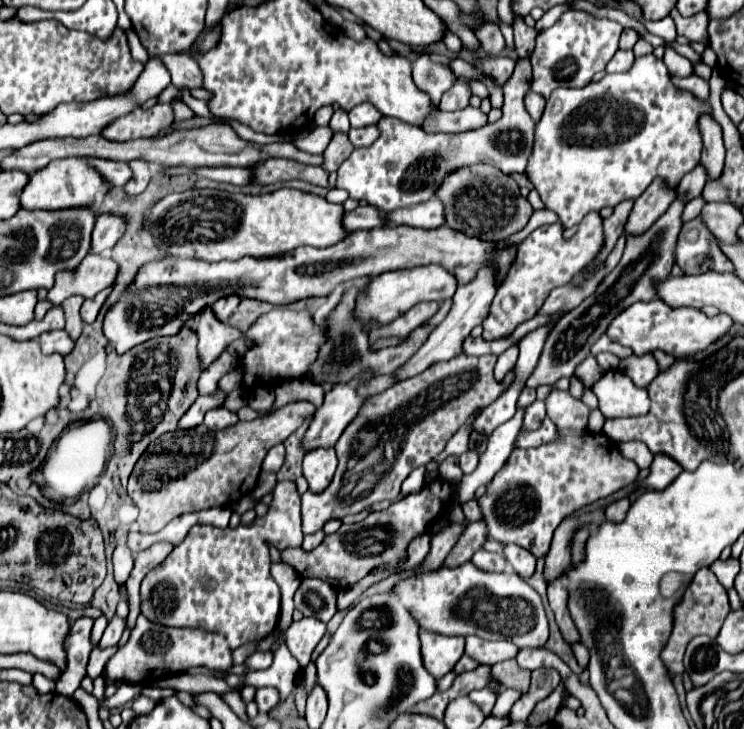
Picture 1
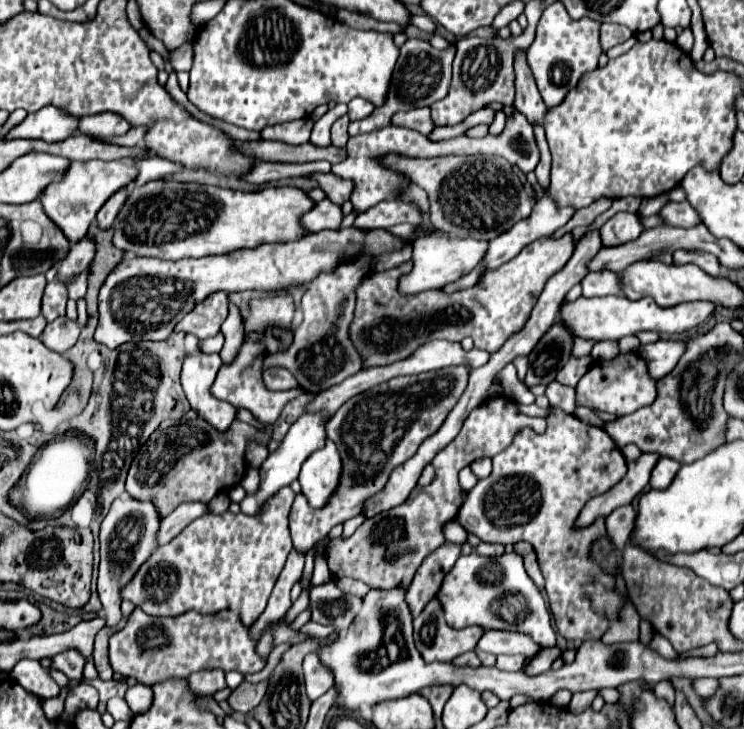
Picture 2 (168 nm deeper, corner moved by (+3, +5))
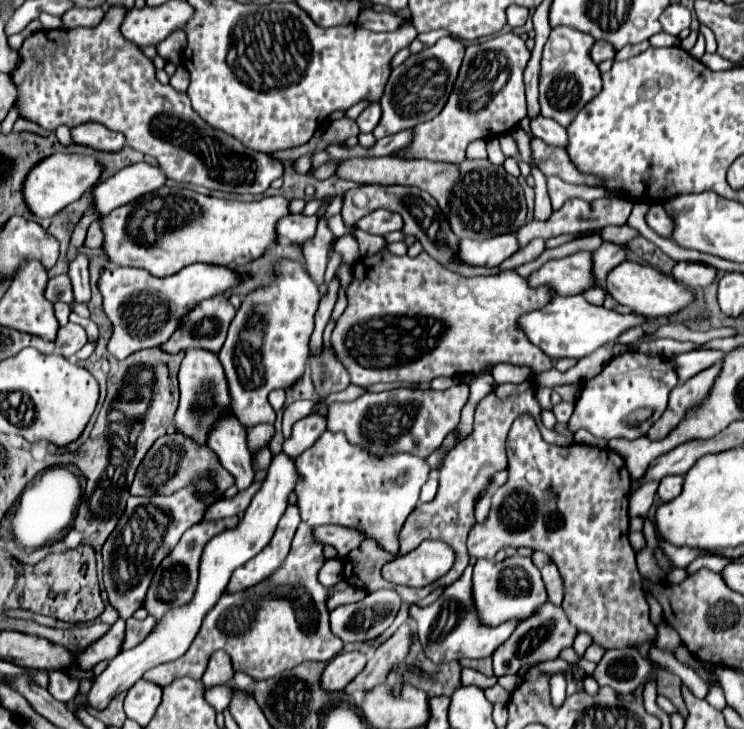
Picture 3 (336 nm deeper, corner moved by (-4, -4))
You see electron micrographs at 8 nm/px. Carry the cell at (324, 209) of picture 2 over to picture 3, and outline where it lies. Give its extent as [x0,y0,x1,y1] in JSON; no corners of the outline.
[276,214,318,244]

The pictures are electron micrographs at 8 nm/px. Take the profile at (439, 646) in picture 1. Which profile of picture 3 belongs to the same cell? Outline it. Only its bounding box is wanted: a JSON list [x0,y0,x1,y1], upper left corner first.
[410,565,520,662]

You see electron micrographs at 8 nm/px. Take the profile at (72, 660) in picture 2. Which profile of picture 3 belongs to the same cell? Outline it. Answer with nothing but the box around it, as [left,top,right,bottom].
[48,672,80,704]

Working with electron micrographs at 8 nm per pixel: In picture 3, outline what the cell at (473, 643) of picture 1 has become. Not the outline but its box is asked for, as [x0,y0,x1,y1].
[494,602,578,676]

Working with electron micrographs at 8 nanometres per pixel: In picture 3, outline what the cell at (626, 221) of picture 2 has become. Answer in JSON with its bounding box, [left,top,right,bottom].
[592,242,626,286]

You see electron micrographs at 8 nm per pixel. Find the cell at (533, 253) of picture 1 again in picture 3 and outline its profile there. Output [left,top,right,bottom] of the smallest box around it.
[332,246,552,386]

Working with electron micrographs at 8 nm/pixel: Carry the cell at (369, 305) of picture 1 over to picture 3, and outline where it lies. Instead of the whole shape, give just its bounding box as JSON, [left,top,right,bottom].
[460,232,520,266]

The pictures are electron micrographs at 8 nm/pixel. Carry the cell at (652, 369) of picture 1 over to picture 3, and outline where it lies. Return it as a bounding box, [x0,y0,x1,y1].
[672,350,724,382]

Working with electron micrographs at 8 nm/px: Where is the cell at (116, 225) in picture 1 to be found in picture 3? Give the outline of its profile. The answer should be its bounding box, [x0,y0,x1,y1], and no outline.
[44,276,74,304]

